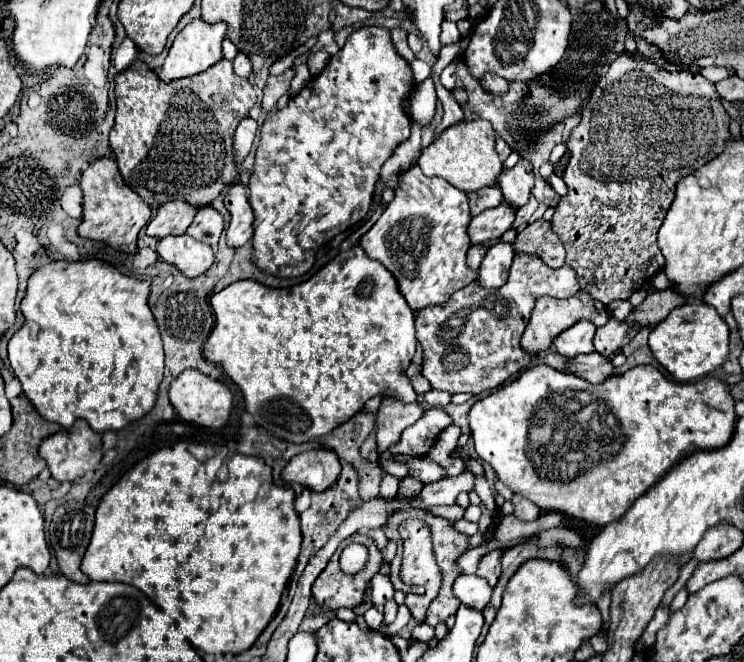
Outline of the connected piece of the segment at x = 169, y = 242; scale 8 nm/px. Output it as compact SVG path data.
M188 234L166 236L158 242L156 250L166 264L176 266L188 278L204 274L214 262L212 248L200 240L194 240Z

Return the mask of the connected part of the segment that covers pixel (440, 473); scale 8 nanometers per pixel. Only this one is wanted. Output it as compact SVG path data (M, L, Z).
M424 456L424 458L408 458L408 474L420 478L422 482L436 482L446 476L446 470L438 462Z

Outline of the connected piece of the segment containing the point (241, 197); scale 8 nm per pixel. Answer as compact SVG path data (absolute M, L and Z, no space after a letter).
M236 182L230 186L224 204L232 216L230 226L226 230L226 238L228 238L228 246L238 248L244 246L246 242L252 240L252 222L254 222L254 214L252 208L248 204L248 196L246 196L246 186L242 182Z

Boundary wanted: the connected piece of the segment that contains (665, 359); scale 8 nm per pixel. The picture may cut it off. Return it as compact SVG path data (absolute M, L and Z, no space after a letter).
M686 302L672 310L664 322L650 332L650 350L654 358L680 382L702 378L720 368L728 356L728 324L712 306L704 302Z

